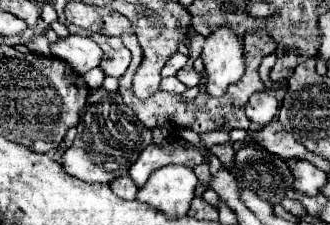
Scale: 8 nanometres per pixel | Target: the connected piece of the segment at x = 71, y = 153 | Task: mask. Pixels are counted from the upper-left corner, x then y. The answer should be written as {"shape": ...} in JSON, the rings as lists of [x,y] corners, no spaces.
{"shape":[[[102,88],[92,90],[86,106],[82,108],[82,118],[78,122],[78,134],[62,156],[62,168],[84,182],[102,182],[110,184],[114,178],[126,176],[130,166],[138,160],[138,154],[150,144],[152,130],[138,122],[136,114],[122,102],[122,96],[110,94]]]}

